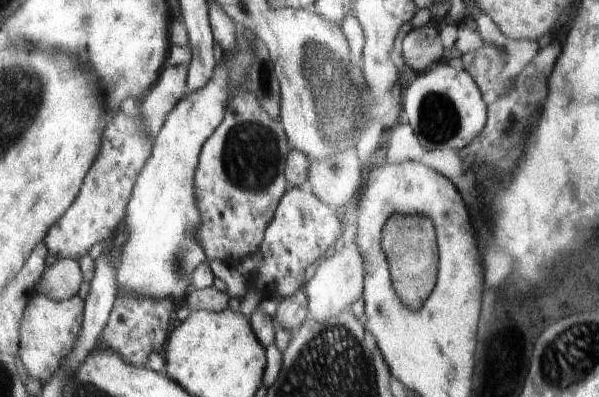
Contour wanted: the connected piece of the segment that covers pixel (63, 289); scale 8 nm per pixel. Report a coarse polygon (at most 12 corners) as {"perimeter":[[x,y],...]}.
{"perimeter":[[57,259],[44,271],[43,293],[63,301],[78,295],[77,260]]}

